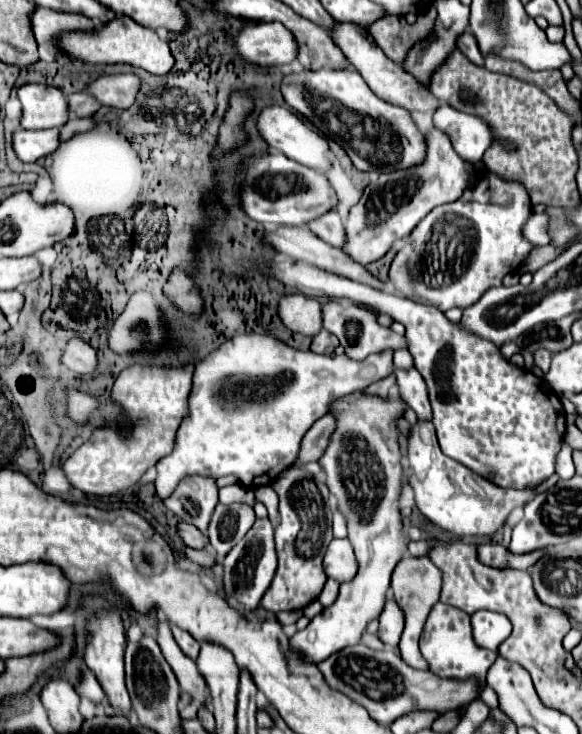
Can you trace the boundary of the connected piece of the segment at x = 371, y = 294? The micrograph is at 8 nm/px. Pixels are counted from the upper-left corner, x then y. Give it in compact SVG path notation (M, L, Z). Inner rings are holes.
M277 256L269 264L261 266L263 272L275 276L289 288L297 288L297 292L311 298L349 298L357 304L371 306L377 312L391 314L397 322L405 324L409 338L409 352L415 360L415 368L427 382L429 400L433 406L433 426L437 430L439 446L445 456L465 464L469 470L485 476L487 480L501 484L503 488L527 488L535 486L541 480L549 478L555 472L555 456L561 448L561 440L565 434L565 412L559 396L545 386L541 378L525 372L519 366L513 366L505 360L495 344L481 340L473 334L465 334L465 330L457 324L451 324L443 312L433 306L417 304L409 298L399 298L395 294L387 294L365 284L357 284L345 278L339 278L331 272L325 272L317 266L307 266L303 262L293 262L285 256Z

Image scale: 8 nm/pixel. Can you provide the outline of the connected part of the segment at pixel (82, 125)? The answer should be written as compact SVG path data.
M71 118L63 128L61 128L61 140L69 140L75 134L81 132L89 132L95 128L95 120L93 118Z

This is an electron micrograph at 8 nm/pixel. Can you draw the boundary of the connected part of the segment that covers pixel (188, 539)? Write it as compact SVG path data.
M179 524L179 530L181 530L181 538L183 538L183 542L185 542L189 548L201 550L201 548L207 548L207 546L209 546L207 536L201 534L197 528L193 528L191 524Z

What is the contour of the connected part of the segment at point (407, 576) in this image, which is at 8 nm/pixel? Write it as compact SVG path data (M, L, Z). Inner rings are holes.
M403 556L401 562L395 566L393 570L393 580L391 580L391 590L395 600L399 602L399 606L405 612L405 630L399 642L401 648L401 658L411 666L411 668L419 668L419 670L429 670L427 660L421 656L419 652L419 636L423 632L425 620L431 612L431 608L439 602L439 592L441 592L441 570L429 560L429 556L421 556L421 558L413 558L413 556Z

